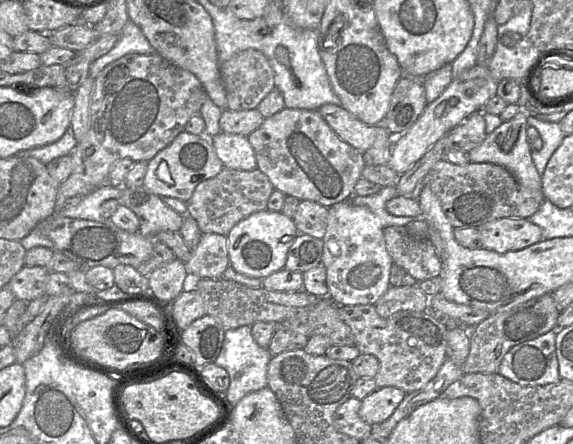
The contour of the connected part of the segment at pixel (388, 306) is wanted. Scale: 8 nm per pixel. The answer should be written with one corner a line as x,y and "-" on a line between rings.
417,282
413,286
390,286
374,306
380,317
388,318
399,311
428,311
429,298

